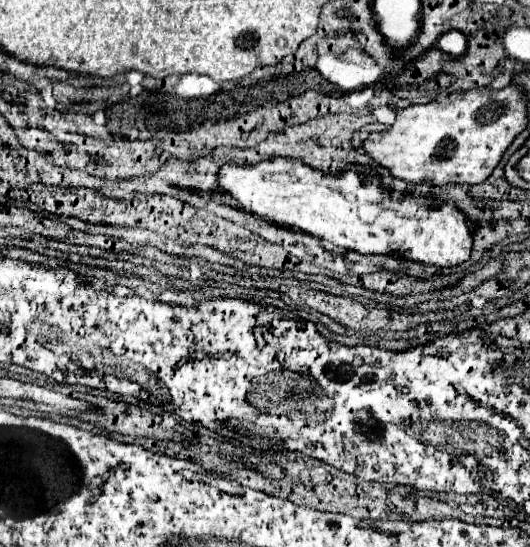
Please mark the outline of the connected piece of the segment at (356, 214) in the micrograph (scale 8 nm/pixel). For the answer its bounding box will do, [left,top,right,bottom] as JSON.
[218,158,472,268]

